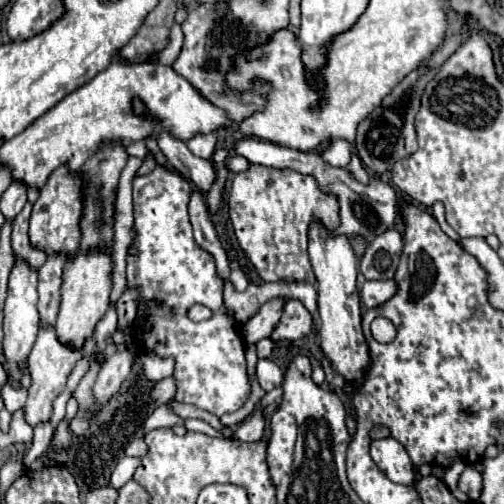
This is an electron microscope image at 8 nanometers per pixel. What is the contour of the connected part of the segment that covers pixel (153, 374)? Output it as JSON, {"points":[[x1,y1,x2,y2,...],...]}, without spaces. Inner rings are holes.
{"points":[[140,354,140,362,142,362,142,370,146,374,148,380,152,382,158,382,158,380,164,380,168,376,172,376,174,372,174,360,172,358,156,358,154,354]]}

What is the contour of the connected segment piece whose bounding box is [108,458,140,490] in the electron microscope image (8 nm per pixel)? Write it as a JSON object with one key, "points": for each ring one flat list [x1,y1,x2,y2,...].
{"points":[[122,458,122,460,116,464,116,468,114,468,114,472,112,472,110,480,108,480,108,486,114,488,114,490,122,488,122,486,132,478,132,474,134,474,134,470,136,470,138,464,140,464,138,458]]}

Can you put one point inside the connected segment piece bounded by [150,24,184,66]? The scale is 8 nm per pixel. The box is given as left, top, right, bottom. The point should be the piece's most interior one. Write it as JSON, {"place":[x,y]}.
{"place":[170,53]}

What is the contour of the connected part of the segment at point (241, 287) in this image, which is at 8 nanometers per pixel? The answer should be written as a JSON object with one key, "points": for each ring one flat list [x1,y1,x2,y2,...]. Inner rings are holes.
{"points":[[232,260,232,264,230,264,230,270,232,270,230,278,232,278,232,282,234,282,234,288,236,288,238,292,244,292,244,290,248,288,248,278,242,274,240,266,238,266,234,260]]}

